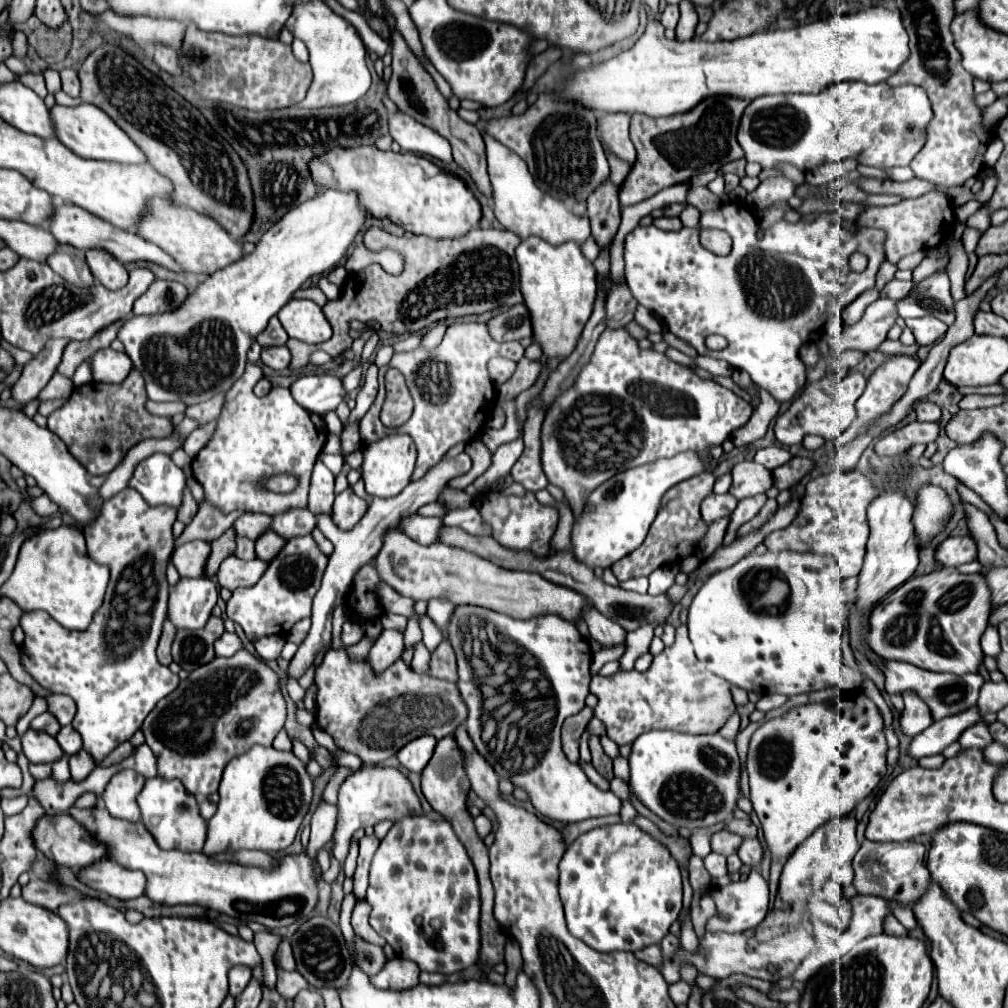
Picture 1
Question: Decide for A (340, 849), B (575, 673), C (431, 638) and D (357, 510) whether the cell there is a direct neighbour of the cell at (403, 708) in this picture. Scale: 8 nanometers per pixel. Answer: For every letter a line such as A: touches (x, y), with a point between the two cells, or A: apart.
A: touches (373, 764)
B: touches (462, 701)
C: apart
D: apart

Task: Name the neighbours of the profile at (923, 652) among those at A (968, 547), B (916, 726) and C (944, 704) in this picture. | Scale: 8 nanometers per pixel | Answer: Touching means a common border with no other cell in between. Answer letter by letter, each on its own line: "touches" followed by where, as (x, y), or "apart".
A: touches (947, 567)
B: apart
C: touches (929, 669)

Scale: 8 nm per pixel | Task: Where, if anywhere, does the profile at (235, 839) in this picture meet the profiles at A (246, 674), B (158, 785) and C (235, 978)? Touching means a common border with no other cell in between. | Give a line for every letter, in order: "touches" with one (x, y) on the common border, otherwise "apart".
A: touches (238, 755)
B: touches (205, 836)
C: apart

